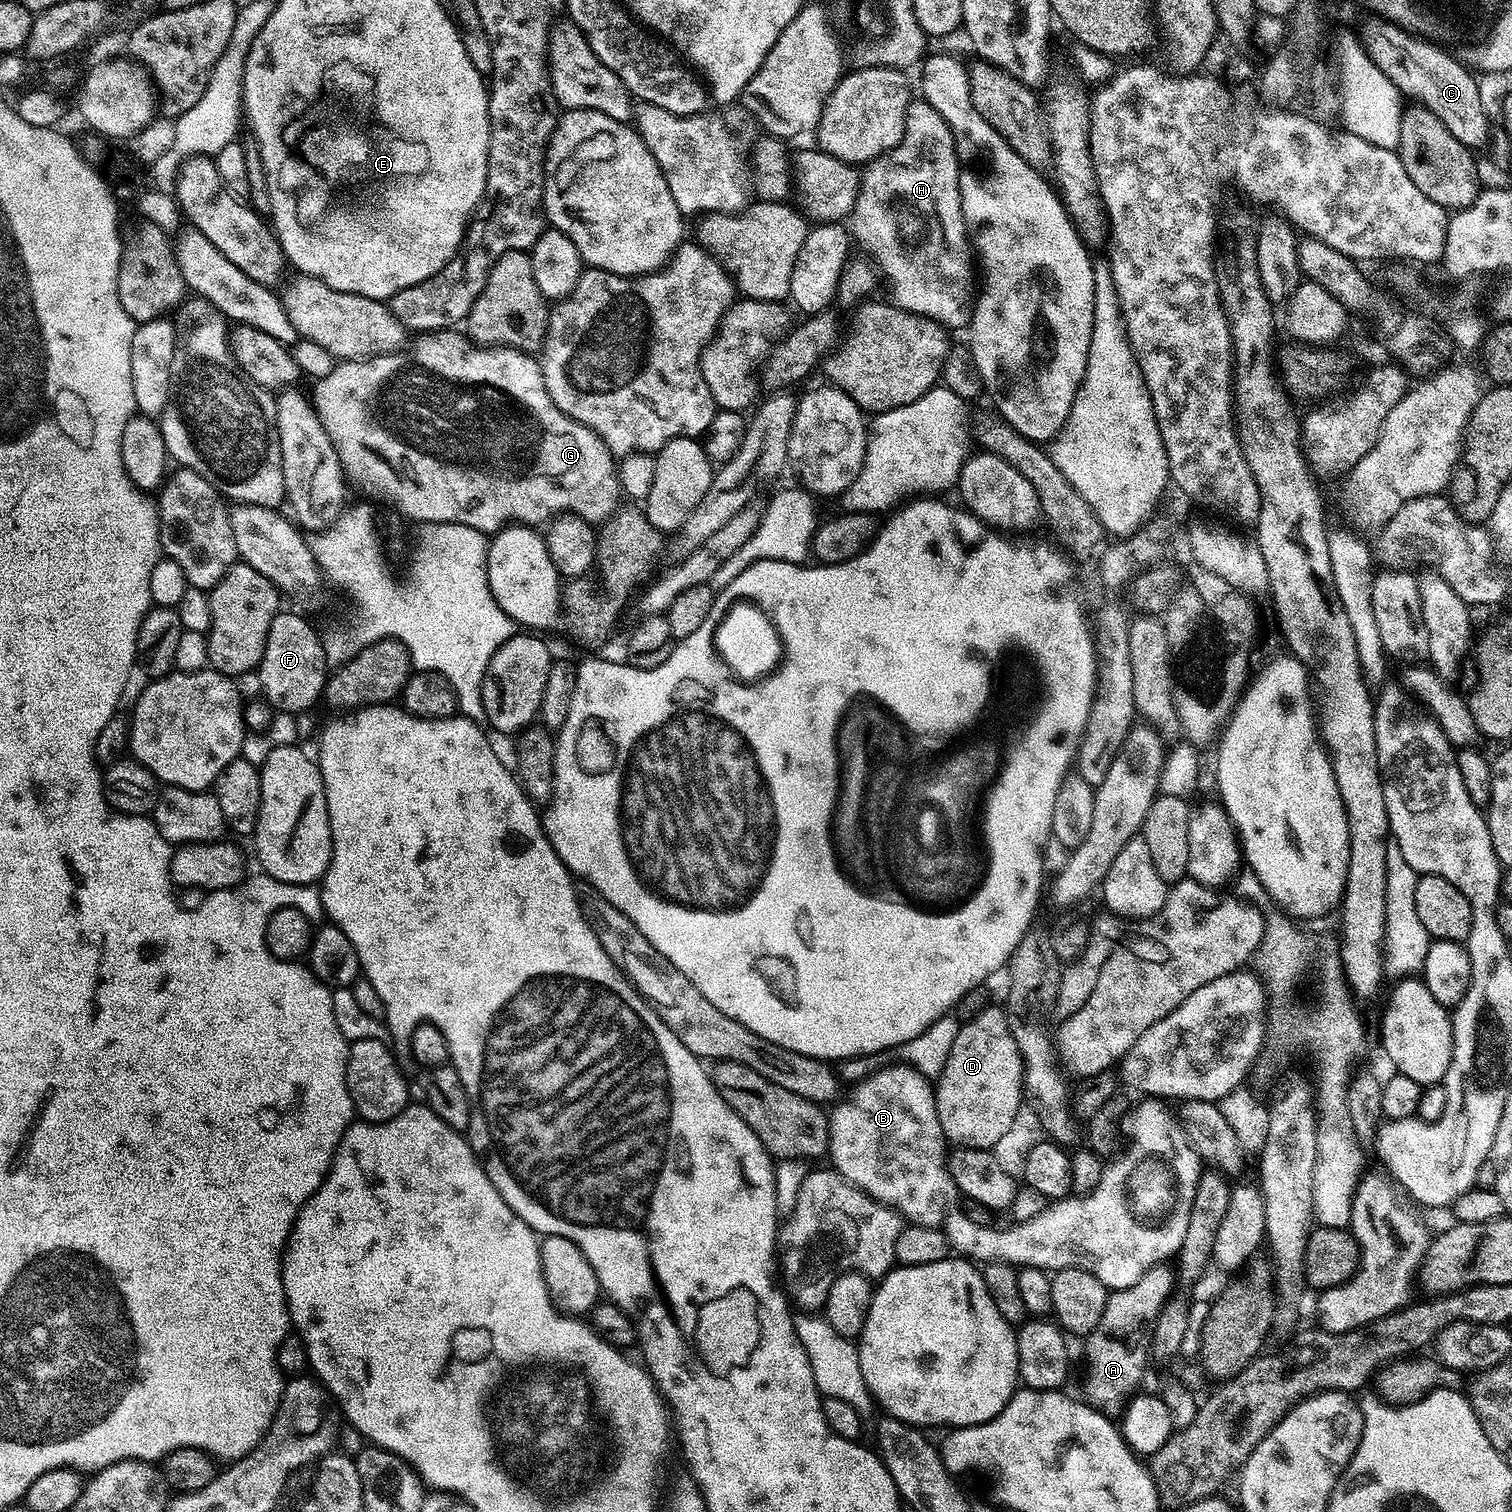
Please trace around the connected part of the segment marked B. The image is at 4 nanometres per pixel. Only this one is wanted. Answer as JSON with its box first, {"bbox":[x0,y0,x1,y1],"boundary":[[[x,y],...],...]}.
{"bbox":[826,1062,950,1224],"boundary":[[[904,1062],[897,1063],[877,1072],[869,1071],[864,1079],[851,1085],[845,1100],[837,1099],[831,1105],[832,1112],[830,1108],[826,1120],[826,1156],[832,1159],[831,1167],[843,1180],[850,1181],[879,1204],[885,1204],[905,1221],[917,1224],[924,1220],[924,1192],[940,1192],[940,1184],[950,1176],[944,1176],[944,1171],[949,1168],[940,1168],[940,1141],[944,1139],[944,1131],[938,1122],[933,1081]]]}

